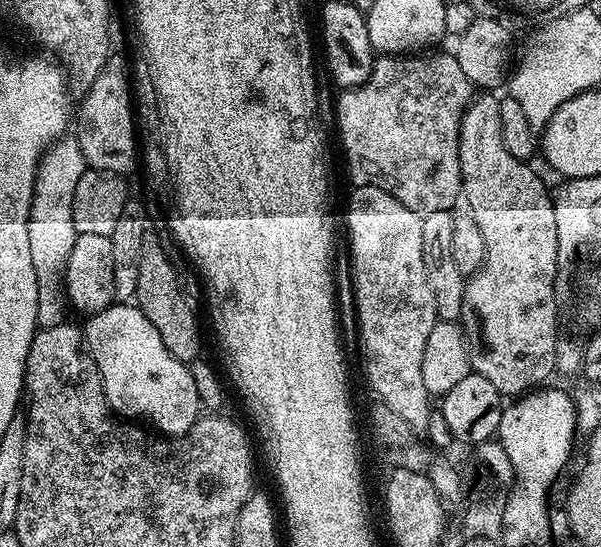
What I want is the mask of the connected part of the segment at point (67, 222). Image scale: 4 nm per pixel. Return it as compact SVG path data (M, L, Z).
M64 135L48 148L39 161L39 170L35 176L35 194L31 204L29 223L29 252L33 255L33 267L37 271L37 283L39 284L39 302L37 303L37 319L39 329L52 329L64 324L63 305L65 309L65 297L61 292L61 278L63 268L67 266L69 251L73 251L75 242L75 224L73 223L73 191L77 191L77 179L89 166L85 155L81 151L79 141L73 135Z

